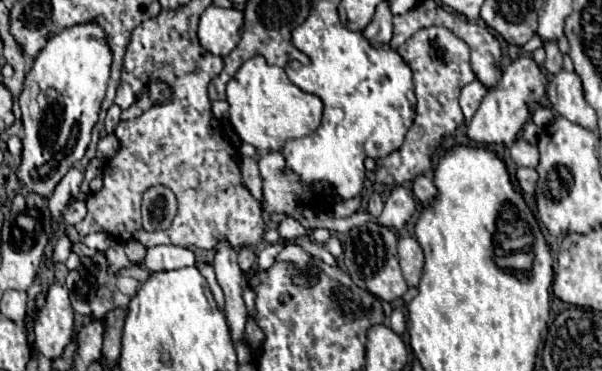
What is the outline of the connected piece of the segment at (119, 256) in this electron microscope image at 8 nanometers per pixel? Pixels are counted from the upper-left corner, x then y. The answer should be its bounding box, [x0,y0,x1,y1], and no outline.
[105,242,131,272]

